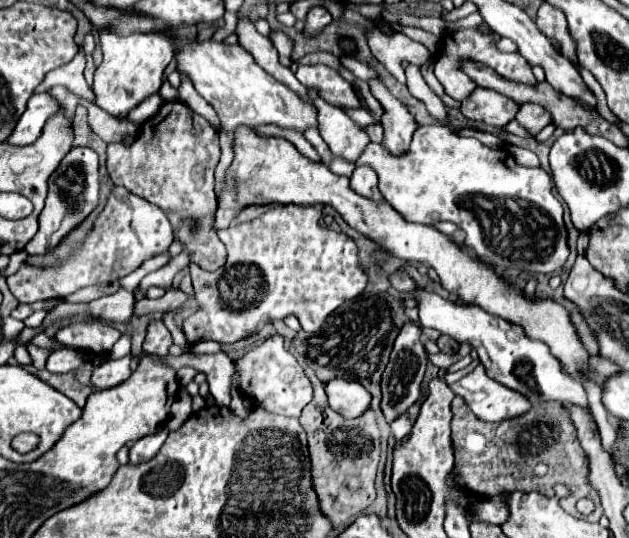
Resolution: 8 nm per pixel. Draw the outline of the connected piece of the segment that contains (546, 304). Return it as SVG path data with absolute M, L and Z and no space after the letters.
M235 127L233 129L233 163L225 173L225 189L219 193L219 209L215 215L215 229L229 227L229 221L237 217L243 209L251 205L315 205L325 203L331 205L347 225L357 229L359 233L367 235L381 247L389 249L395 257L403 261L421 261L431 265L441 285L449 291L461 297L463 301L477 303L485 311L499 315L503 319L509 319L511 323L517 323L525 329L525 335L531 339L543 341L551 353L565 365L565 369L579 379L579 373L587 373L595 383L603 385L603 377L595 377L587 369L587 351L577 339L577 333L569 321L569 313L551 299L527 299L523 293L509 285L495 269L483 265L479 259L469 257L459 245L451 241L451 237L435 231L429 225L419 223L405 223L389 203L381 201L369 201L361 195L357 195L349 187L347 177L337 177L331 173L323 163L311 161L305 155L297 151L297 147L281 137L261 137L253 127Z

